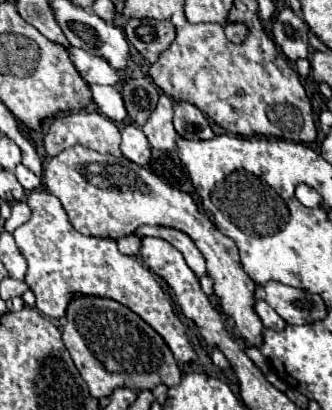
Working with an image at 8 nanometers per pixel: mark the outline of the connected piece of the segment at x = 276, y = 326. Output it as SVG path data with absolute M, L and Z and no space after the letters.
M258 300L258 302L256 302L256 314L262 318L264 326L266 326L266 328L270 328L270 330L280 332L280 330L284 330L284 328L286 328L286 322L284 322L284 320L276 314L276 310L274 310L274 308L270 308L264 300Z

